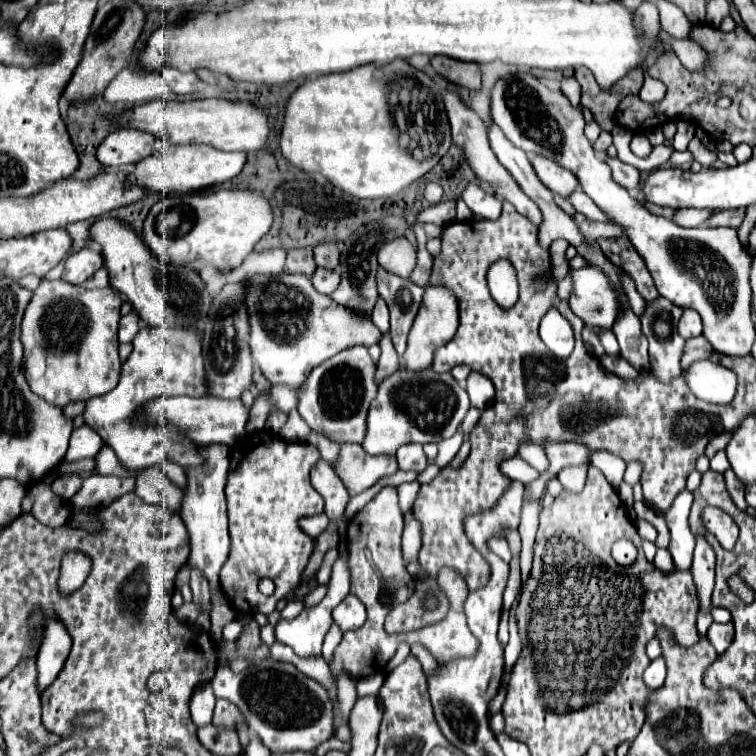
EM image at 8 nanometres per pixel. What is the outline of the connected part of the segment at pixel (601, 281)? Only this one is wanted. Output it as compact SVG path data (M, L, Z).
M592 268L570 272L574 288L568 300L572 312L584 320L586 326L612 328L618 314L618 294L608 284L608 278Z

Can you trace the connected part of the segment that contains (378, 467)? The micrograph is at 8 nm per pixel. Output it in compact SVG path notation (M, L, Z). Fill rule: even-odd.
M340 444L340 456L332 468L344 482L348 494L356 496L374 486L380 478L398 472L398 462L394 456L364 454L360 444Z

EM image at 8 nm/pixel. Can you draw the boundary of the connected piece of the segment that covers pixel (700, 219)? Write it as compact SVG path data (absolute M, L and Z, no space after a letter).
M676 210L672 214L672 222L678 222L678 226L684 228L696 228L702 226L710 214L710 210Z

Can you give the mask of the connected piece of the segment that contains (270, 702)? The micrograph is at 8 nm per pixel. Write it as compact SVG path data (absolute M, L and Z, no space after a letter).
M272 658L256 660L240 674L232 674L228 666L218 666L212 688L216 698L226 698L238 706L250 732L256 734L272 754L312 752L334 734L332 700L328 692L292 664Z

